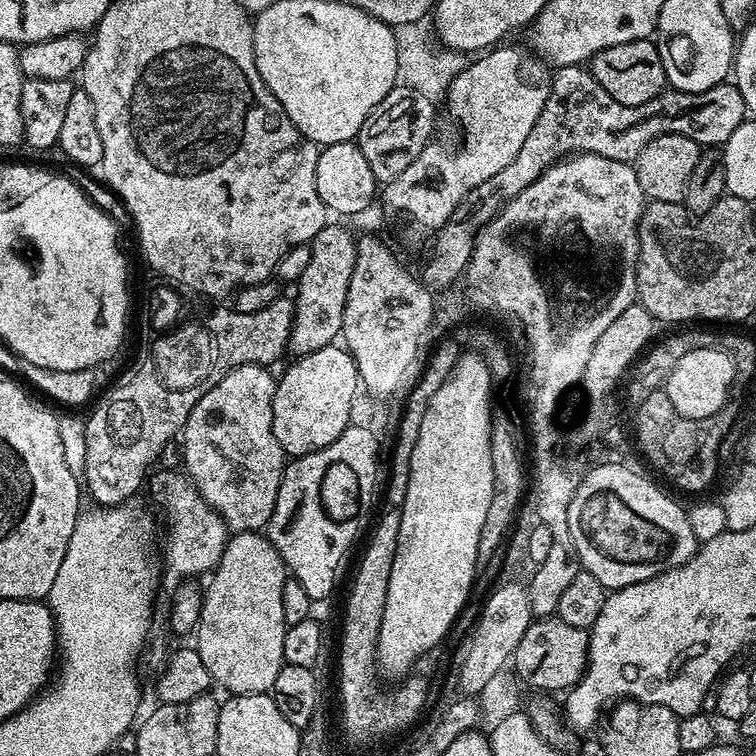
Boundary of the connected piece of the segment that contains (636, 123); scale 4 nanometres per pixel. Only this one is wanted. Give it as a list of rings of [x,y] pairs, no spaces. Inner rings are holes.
[[[571,64],[555,69],[546,106],[542,106],[534,130],[522,142],[524,156],[518,156],[520,164],[508,167],[504,176],[520,176],[520,184],[524,184],[532,168],[546,169],[565,156],[581,152],[632,162],[651,139],[667,132],[685,135],[701,146],[723,146],[745,119],[744,99],[732,82],[701,92],[665,90],[642,106],[622,106],[598,86],[587,67]]]

